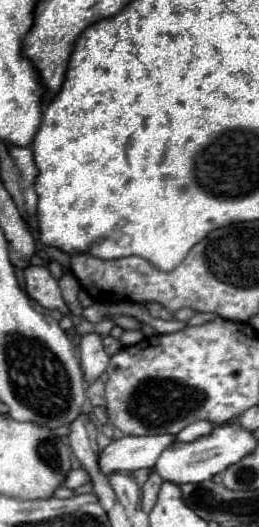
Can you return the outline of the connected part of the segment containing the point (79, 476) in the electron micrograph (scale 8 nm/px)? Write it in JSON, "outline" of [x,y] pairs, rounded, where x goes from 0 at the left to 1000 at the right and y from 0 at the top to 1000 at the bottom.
{"outline":[[[290,888],[290,892],[266,892],[243,922],[266,930],[297,930],[305,922],[320,922],[336,915],[344,915],[344,899],[328,899],[328,888]]]}

